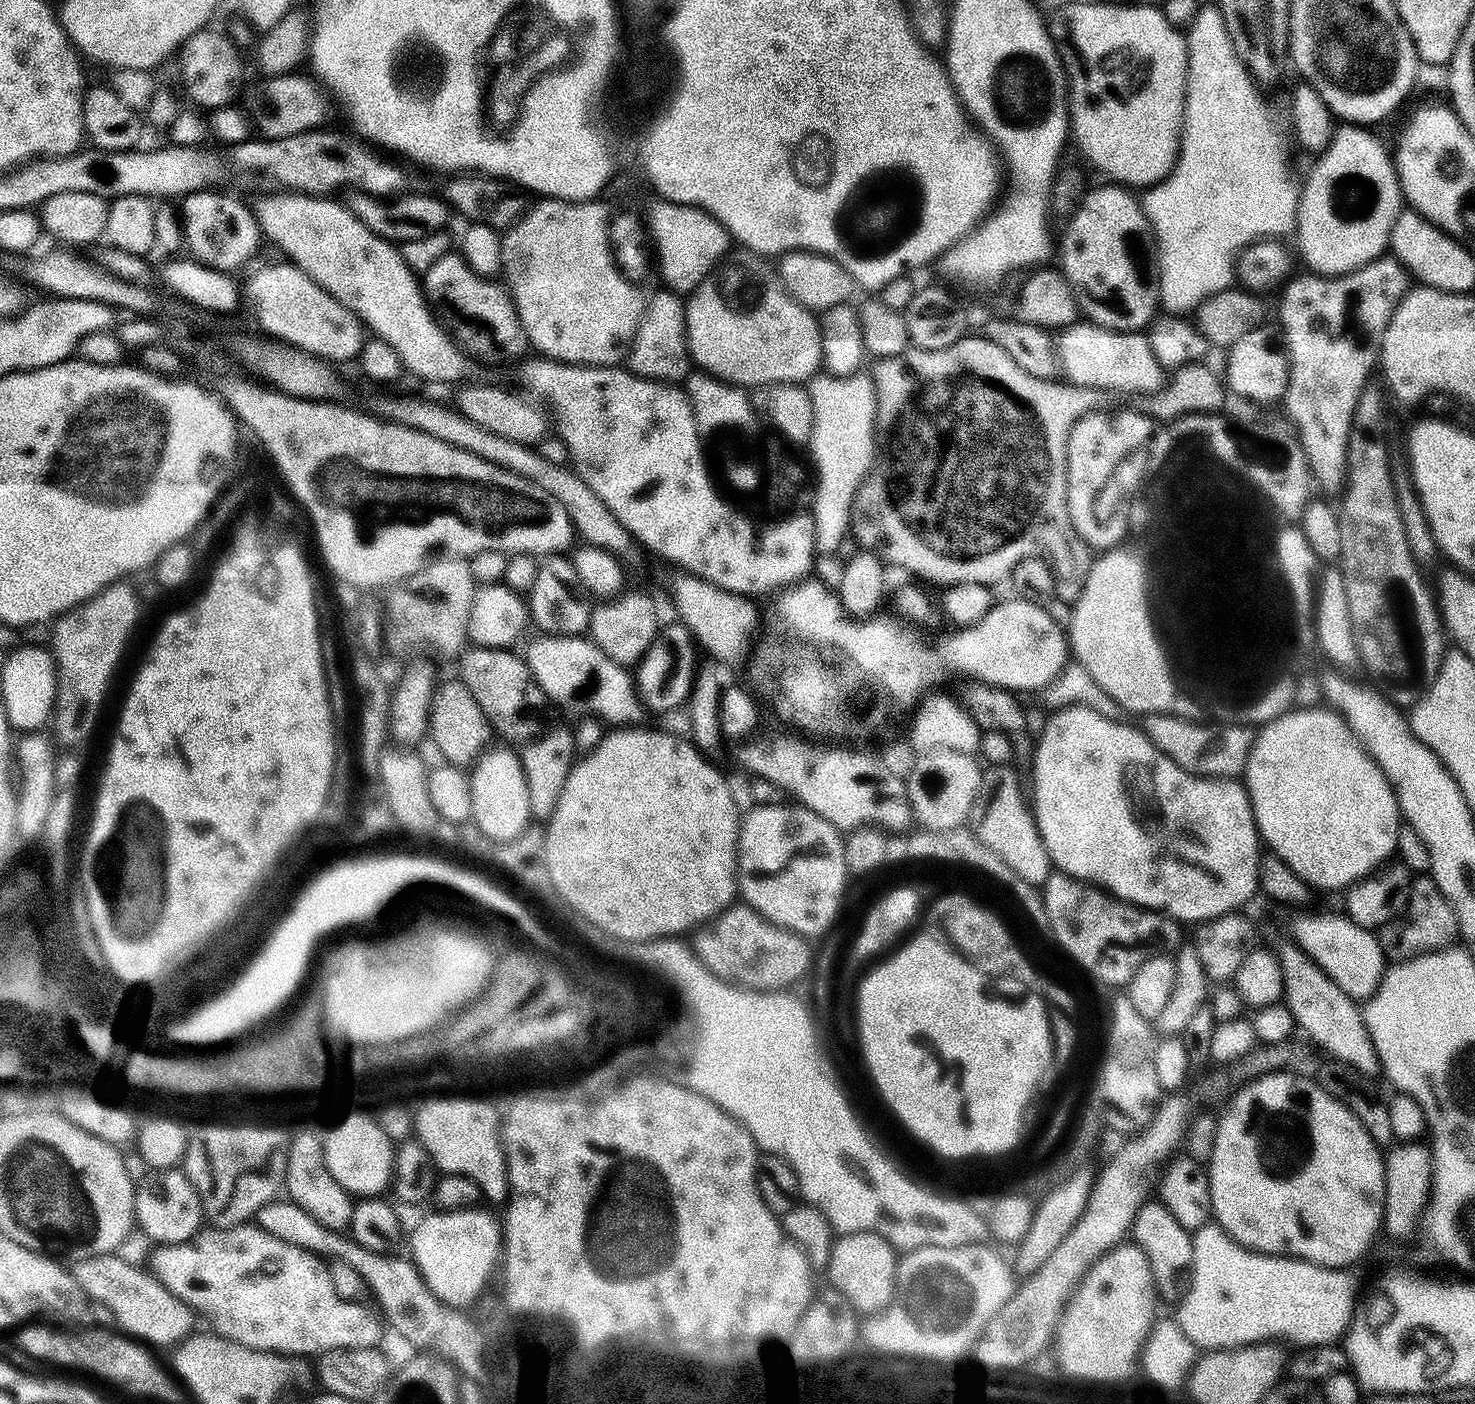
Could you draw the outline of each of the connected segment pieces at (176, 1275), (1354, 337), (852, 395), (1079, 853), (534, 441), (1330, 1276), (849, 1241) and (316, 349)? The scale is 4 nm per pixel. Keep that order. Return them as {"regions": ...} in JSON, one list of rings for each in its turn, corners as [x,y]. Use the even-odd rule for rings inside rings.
{"regions":[[[[252,1222],[236,1228],[212,1226],[208,1230],[197,1232],[185,1244],[153,1247],[150,1271],[160,1279],[162,1286],[189,1304],[193,1313],[200,1315],[201,1312],[219,1335],[260,1352],[279,1352],[305,1358],[316,1358],[340,1348],[375,1348],[381,1343],[381,1321],[372,1317],[370,1309],[351,1304],[336,1293],[336,1284],[328,1273],[329,1265],[321,1257],[279,1240]]],[[[1385,254],[1378,257],[1374,262],[1370,262],[1366,266],[1362,266],[1353,272],[1347,272],[1344,276],[1318,276],[1315,274],[1303,274],[1304,276],[1293,275],[1279,289],[1280,292],[1280,321],[1278,327],[1282,333],[1282,344],[1288,353],[1288,389],[1282,401],[1282,407],[1288,411],[1288,416],[1292,419],[1295,435],[1300,441],[1300,445],[1304,448],[1304,455],[1308,458],[1308,471],[1311,479],[1324,492],[1339,493],[1346,483],[1346,473],[1348,470],[1348,435],[1350,434],[1350,426],[1354,418],[1354,406],[1358,406],[1358,394],[1362,394],[1362,390],[1370,383],[1368,376],[1378,364],[1378,353],[1380,351],[1380,343],[1386,334],[1386,326],[1390,322],[1390,318],[1394,314],[1394,310],[1400,305],[1400,299],[1404,293],[1409,291],[1410,277],[1408,271],[1396,261],[1396,257],[1391,254]]],[[[817,374],[807,381],[810,402],[814,406],[814,430],[810,441],[816,463],[816,501],[810,515],[814,522],[817,553],[839,553],[839,543],[850,532],[852,503],[860,483],[872,471],[878,455],[876,434],[876,387],[868,374],[834,376]]],[[[1072,702],[1067,706],[1060,706],[1060,709],[1045,722],[1044,733],[1041,734],[1040,740],[1038,736],[1035,741],[1030,765],[1032,771],[1030,800],[1034,805],[1040,837],[1044,840],[1053,865],[1067,876],[1087,880],[1088,883],[1103,888],[1104,891],[1112,893],[1127,904],[1136,904],[1140,908],[1153,908],[1156,912],[1163,912],[1177,922],[1185,922],[1184,920],[1203,922],[1224,916],[1227,912],[1243,909],[1240,907],[1258,892],[1258,862],[1262,851],[1262,841],[1260,833],[1256,830],[1256,819],[1252,813],[1247,787],[1236,778],[1195,776],[1192,772],[1182,770],[1171,758],[1162,754],[1162,750],[1155,748],[1139,727],[1131,728],[1124,723],[1098,714],[1098,710],[1094,710],[1087,703]]],[[[468,384],[465,388],[457,387],[456,411],[462,413],[470,422],[482,426],[482,430],[490,430],[490,434],[498,434],[498,438],[510,438],[510,442],[518,442],[536,446],[550,432],[550,416],[543,403],[537,402],[531,395],[511,392],[508,388],[499,388],[496,384]]],[[[1215,1222],[1202,1226],[1196,1233],[1192,1242],[1194,1246],[1194,1262],[1192,1263],[1192,1286],[1183,1300],[1179,1301],[1180,1308],[1174,1315],[1175,1323],[1190,1338],[1190,1342],[1200,1350],[1215,1350],[1217,1348],[1239,1348],[1242,1344],[1263,1344],[1268,1341],[1285,1342],[1289,1340],[1295,1346],[1311,1346],[1313,1344],[1334,1344],[1343,1337],[1348,1330],[1352,1315],[1358,1307],[1356,1298],[1356,1280],[1351,1271],[1343,1268],[1323,1268],[1320,1264],[1311,1264],[1309,1260],[1298,1260],[1294,1256],[1267,1256],[1265,1252],[1254,1252],[1251,1248],[1241,1248],[1236,1240],[1230,1239],[1223,1228]]],[[[846,1232],[832,1241],[826,1275],[835,1291],[843,1296],[857,1313],[875,1314],[884,1311],[896,1291],[897,1253],[891,1244],[873,1232]]],[[[291,262],[284,264],[268,264],[260,268],[248,280],[246,284],[246,300],[252,303],[256,311],[256,320],[265,328],[267,335],[277,342],[292,345],[293,348],[301,348],[303,352],[309,352],[311,356],[319,356],[321,360],[337,362],[336,360],[355,361],[364,349],[366,339],[366,326],[357,316],[342,302],[338,302],[318,282],[314,282],[306,273],[297,268]]]]}

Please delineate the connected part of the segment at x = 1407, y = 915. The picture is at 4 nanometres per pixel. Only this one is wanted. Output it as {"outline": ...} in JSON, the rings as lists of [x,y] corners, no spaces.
{"outline":[[[1416,874],[1412,877],[1404,911],[1383,924],[1378,930],[1378,935],[1385,961],[1403,962],[1419,956],[1429,956],[1431,952],[1442,952],[1457,943],[1456,915],[1450,902],[1446,902],[1446,894],[1438,890],[1431,875]]]}

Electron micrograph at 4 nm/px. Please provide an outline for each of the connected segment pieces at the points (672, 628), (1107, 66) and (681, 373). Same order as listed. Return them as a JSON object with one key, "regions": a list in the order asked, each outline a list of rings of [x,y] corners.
{"regions":[[[[673,622],[661,627],[650,650],[646,650],[646,654],[634,668],[634,687],[649,713],[672,712],[691,696],[698,667],[696,652],[698,653],[698,645],[685,624]]],[[[1068,4],[1065,8],[1060,8],[1056,12],[1056,17],[1050,20],[1050,31],[1052,33],[1052,40],[1056,44],[1056,49],[1060,55],[1060,61],[1064,64],[1064,70],[1068,73],[1068,118],[1070,121],[1070,136],[1076,144],[1080,147],[1080,152],[1097,168],[1100,172],[1105,172],[1109,181],[1115,182],[1121,186],[1127,186],[1129,189],[1147,190],[1153,184],[1157,184],[1159,180],[1166,179],[1172,172],[1172,168],[1176,165],[1176,158],[1180,155],[1180,129],[1184,122],[1184,97],[1188,87],[1188,41],[1185,33],[1181,29],[1170,26],[1170,22],[1166,22],[1163,11],[1159,7],[1143,8],[1140,4]]],[[[657,290],[649,298],[632,339],[632,347],[626,353],[627,371],[647,380],[682,382],[686,379],[690,371],[690,357],[684,306],[681,293],[671,290]]]]}

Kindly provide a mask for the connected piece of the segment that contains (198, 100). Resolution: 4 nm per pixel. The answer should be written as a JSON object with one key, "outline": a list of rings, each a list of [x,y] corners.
{"outline":[[[209,26],[194,33],[181,46],[178,53],[180,60],[180,80],[184,83],[184,92],[193,100],[200,110],[226,108],[240,92],[240,83],[244,80],[244,60],[240,57],[241,49],[237,47],[231,35],[215,32]]]}

